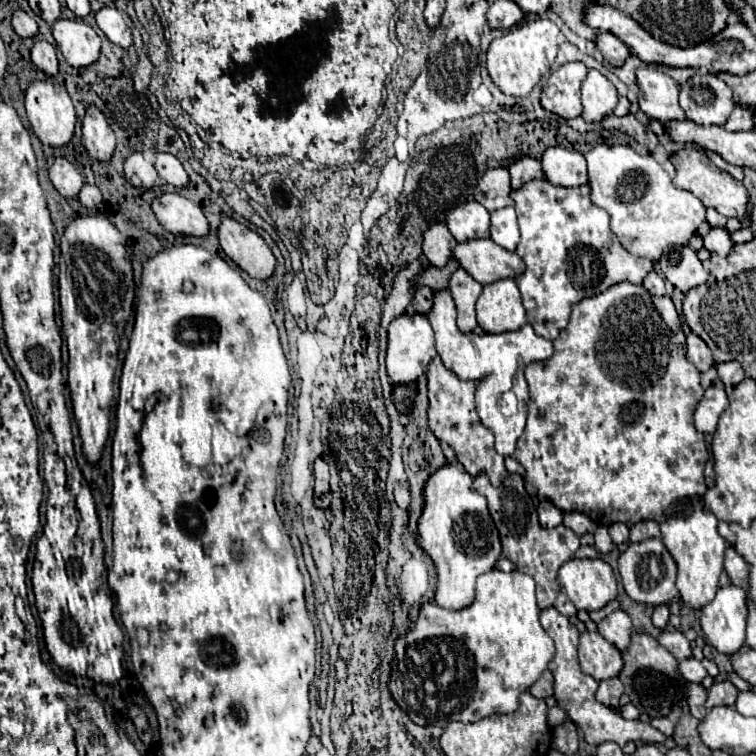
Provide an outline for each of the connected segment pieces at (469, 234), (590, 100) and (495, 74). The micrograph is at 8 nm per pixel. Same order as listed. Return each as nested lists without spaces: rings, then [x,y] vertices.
[[[478,201],[456,207],[448,213],[446,225],[458,243],[490,237],[490,213]]]
[[[590,69],[586,81],[582,83],[582,105],[582,119],[586,123],[602,121],[618,105],[616,87],[596,69]]]
[[[530,19],[526,23],[520,23],[512,29],[508,29],[502,37],[494,39],[488,49],[488,73],[494,85],[500,87],[504,95],[514,97],[526,97],[534,85],[550,73],[550,67],[558,53],[558,35],[560,29],[550,19]]]

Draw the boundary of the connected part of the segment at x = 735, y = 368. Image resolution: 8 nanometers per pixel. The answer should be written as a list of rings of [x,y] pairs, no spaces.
[[[738,361],[720,363],[716,367],[718,367],[718,377],[722,379],[722,383],[726,387],[736,387],[744,379],[744,371],[742,371],[742,365]]]

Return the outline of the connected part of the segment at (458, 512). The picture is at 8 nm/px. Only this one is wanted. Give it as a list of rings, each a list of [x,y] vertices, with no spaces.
[[[444,465],[426,483],[426,505],[418,521],[418,543],[438,569],[434,601],[444,609],[464,609],[474,601],[476,577],[492,571],[500,559],[502,543],[486,507],[486,497],[472,491],[472,477],[456,465]]]

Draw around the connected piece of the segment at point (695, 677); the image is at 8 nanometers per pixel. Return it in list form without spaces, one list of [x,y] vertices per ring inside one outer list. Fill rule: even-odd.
[[[694,657],[680,661],[678,667],[680,667],[680,673],[684,675],[684,679],[690,681],[690,683],[702,683],[702,679],[708,675],[704,665],[698,659],[694,659]]]

